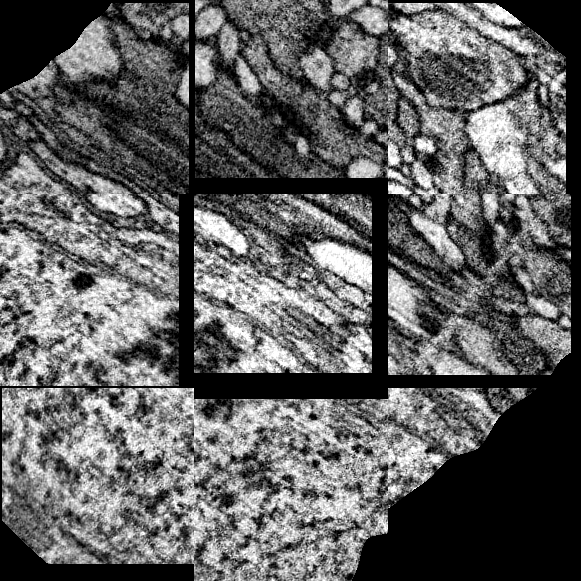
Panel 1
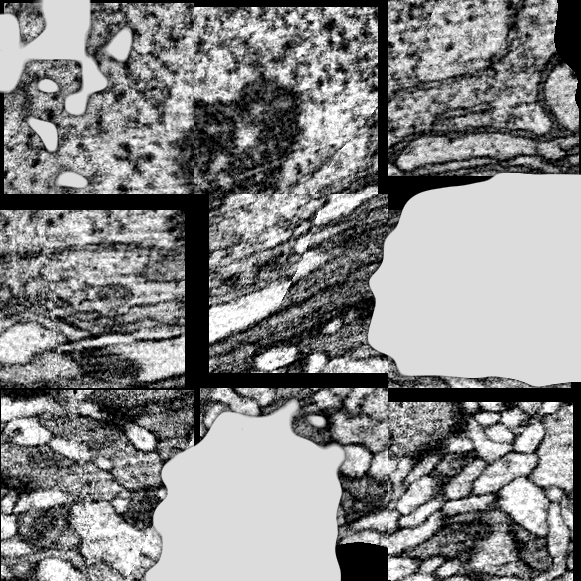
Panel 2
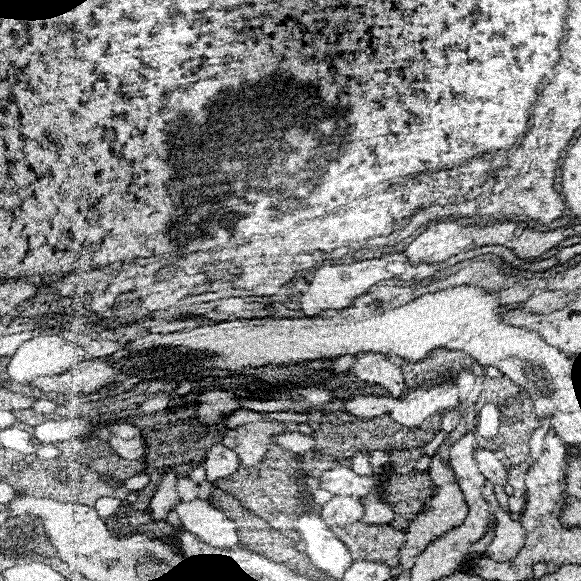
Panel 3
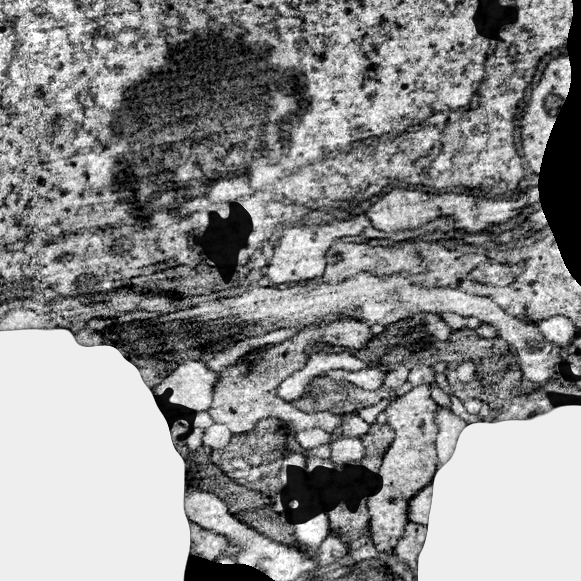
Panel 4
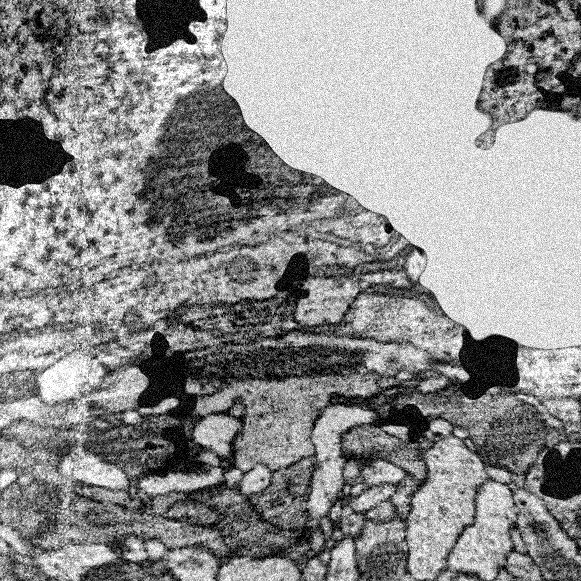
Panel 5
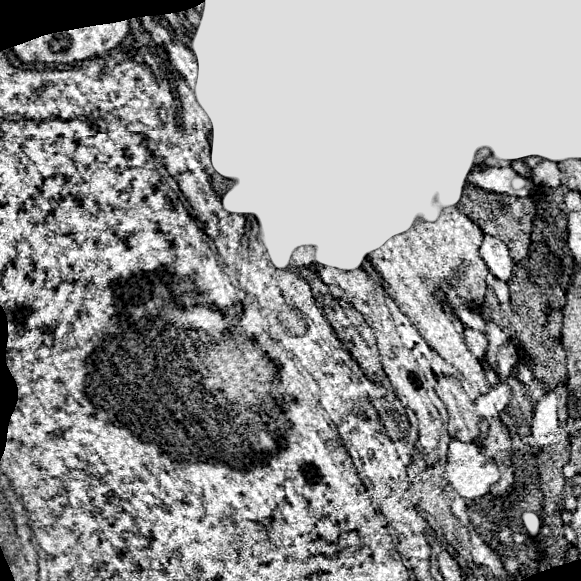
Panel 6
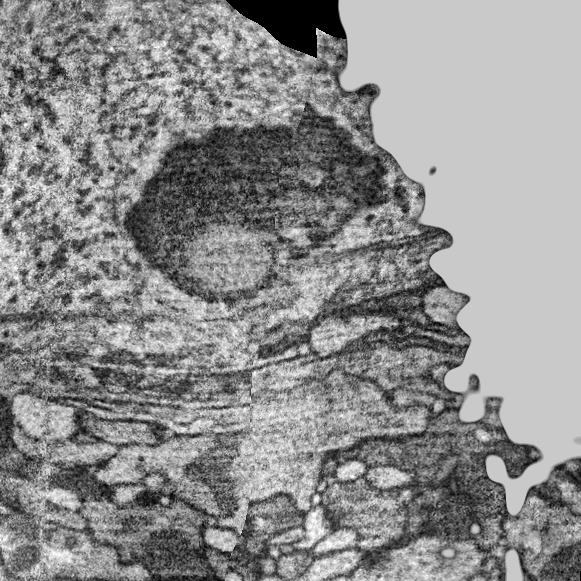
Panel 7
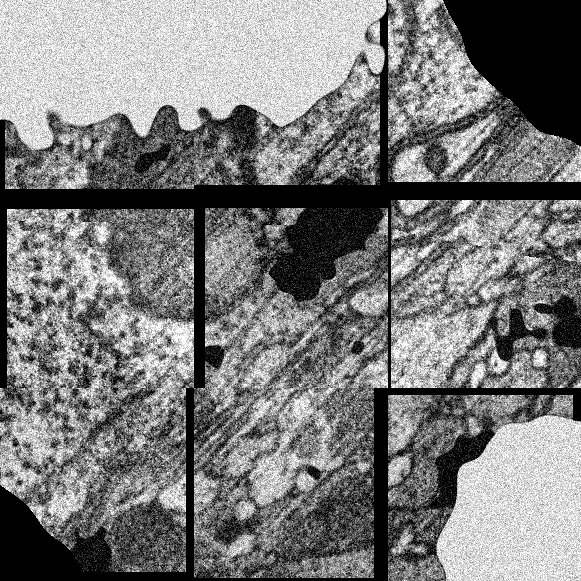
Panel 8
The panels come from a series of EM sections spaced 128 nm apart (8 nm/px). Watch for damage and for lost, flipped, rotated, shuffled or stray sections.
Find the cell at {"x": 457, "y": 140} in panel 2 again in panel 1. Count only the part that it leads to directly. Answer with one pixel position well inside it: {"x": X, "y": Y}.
{"x": 105, "y": 194}

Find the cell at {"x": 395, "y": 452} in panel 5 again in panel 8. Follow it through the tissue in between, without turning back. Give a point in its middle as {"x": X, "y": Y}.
{"x": 491, "y": 399}

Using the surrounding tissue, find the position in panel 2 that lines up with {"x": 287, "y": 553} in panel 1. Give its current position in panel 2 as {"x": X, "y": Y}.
{"x": 46, "y": 71}

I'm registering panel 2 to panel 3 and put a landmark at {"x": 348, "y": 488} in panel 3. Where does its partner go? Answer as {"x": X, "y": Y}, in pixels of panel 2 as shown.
{"x": 361, "y": 398}

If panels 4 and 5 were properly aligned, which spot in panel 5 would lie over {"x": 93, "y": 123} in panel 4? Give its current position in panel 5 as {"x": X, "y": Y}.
{"x": 136, "y": 153}

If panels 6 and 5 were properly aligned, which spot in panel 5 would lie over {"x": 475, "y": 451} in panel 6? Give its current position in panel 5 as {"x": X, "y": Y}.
{"x": 90, "y": 399}

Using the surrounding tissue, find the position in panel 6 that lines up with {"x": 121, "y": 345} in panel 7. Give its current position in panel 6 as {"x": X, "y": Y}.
{"x": 374, "y": 428}

